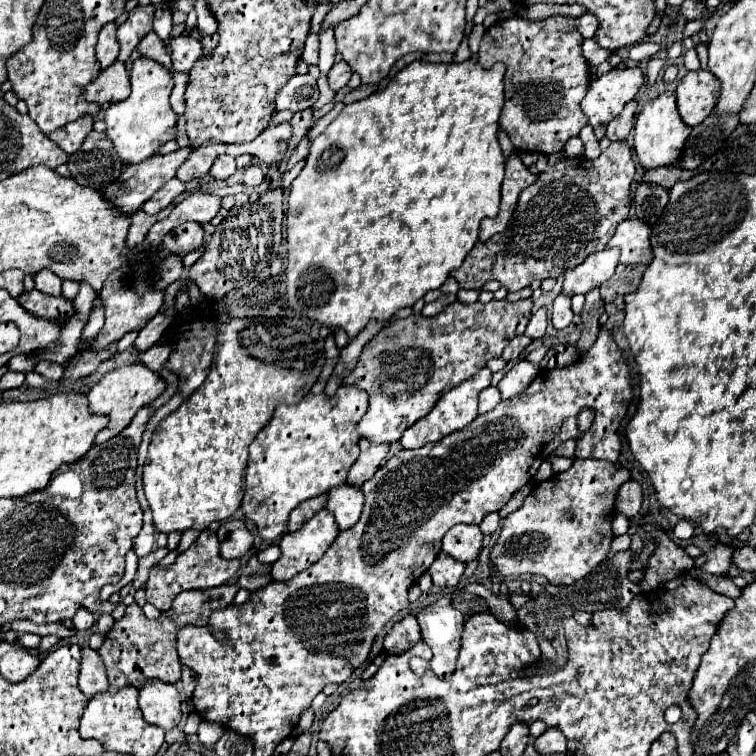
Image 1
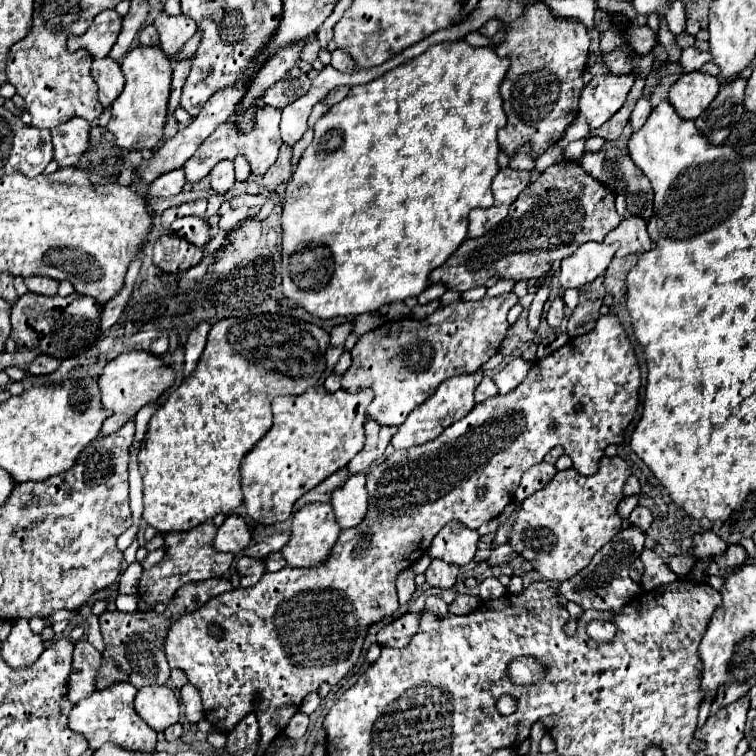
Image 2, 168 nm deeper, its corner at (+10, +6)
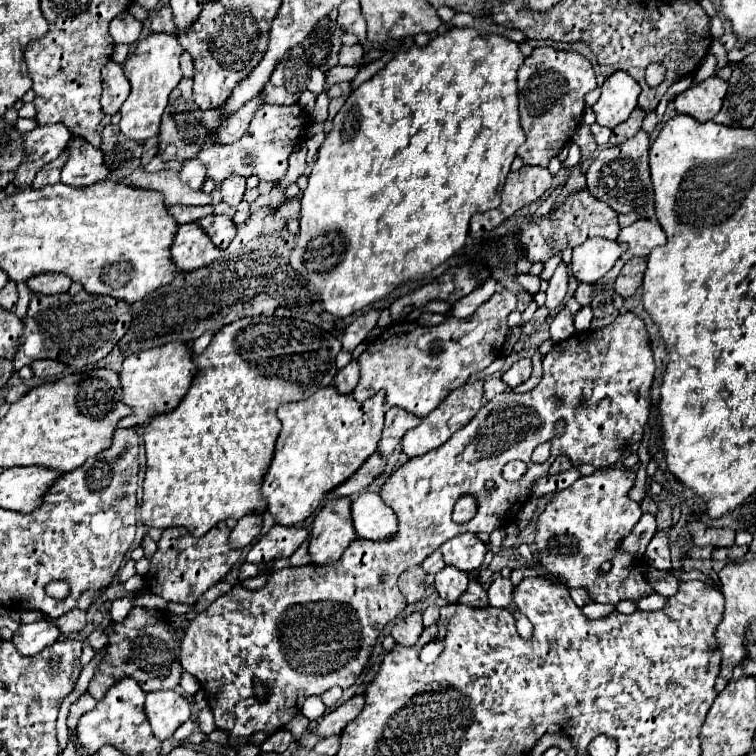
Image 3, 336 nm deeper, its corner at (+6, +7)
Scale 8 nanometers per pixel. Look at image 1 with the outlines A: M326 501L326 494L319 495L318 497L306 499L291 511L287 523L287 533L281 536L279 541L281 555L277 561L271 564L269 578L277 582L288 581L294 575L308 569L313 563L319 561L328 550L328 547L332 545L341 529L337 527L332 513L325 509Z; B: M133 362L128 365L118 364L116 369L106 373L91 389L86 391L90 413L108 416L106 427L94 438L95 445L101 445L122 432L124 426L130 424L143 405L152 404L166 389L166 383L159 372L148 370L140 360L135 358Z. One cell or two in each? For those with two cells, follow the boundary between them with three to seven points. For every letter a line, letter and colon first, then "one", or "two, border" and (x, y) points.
A: two, border (324, 508), (322, 507), (318, 510), (299, 529), (287, 532)
B: one

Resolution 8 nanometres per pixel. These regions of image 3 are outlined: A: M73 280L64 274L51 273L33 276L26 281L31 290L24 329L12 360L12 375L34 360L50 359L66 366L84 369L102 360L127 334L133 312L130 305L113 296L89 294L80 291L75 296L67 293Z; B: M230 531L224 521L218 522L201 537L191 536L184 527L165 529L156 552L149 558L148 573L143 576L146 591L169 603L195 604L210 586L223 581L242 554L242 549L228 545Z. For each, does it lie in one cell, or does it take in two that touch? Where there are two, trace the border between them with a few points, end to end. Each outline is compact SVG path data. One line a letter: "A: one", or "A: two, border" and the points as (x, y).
A: two, border (31, 293), (49, 294), (66, 293)
B: one

